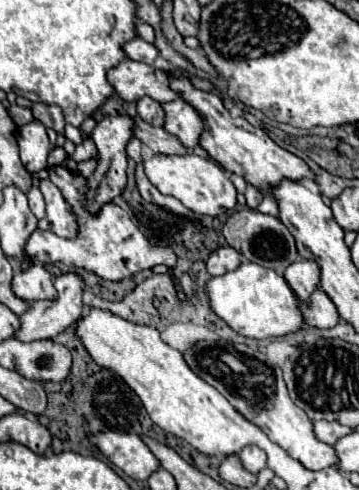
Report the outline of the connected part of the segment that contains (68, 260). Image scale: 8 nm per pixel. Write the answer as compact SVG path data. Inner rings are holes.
M53 166L47 170L49 170L49 180L55 186L67 186L67 202L73 206L81 226L79 226L79 236L75 240L63 240L57 234L35 230L29 236L25 246L25 254L31 260L39 260L41 264L61 262L71 268L83 268L107 282L119 282L123 278L131 278L133 274L153 268L157 264L165 264L167 268L173 268L177 264L177 256L173 248L143 236L135 226L135 222L131 220L131 214L125 212L115 202L107 202L107 206L103 206L99 214L91 214L87 210L87 178L85 176L71 172L65 166Z

